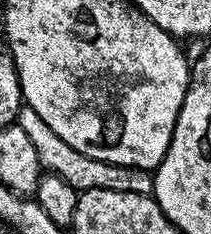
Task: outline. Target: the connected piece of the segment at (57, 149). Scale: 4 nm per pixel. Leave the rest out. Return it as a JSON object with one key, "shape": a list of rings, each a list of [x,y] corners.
{"shape":[[[26,105],[21,106],[16,123],[22,129],[22,133],[26,133],[26,137],[30,137],[30,141],[34,144],[41,168],[47,174],[62,177],[62,181],[66,181],[66,185],[70,185],[78,193],[90,189],[118,189],[118,193],[153,194],[153,172],[141,167],[127,167],[98,161],[94,157],[86,157],[82,153],[78,153],[78,149],[70,149],[70,145],[66,145],[66,141],[62,141],[62,137],[58,137],[58,133],[54,133],[50,129],[50,125],[46,125],[46,121],[42,121],[42,117],[38,117],[38,113],[34,113],[34,109],[30,109]]]}

